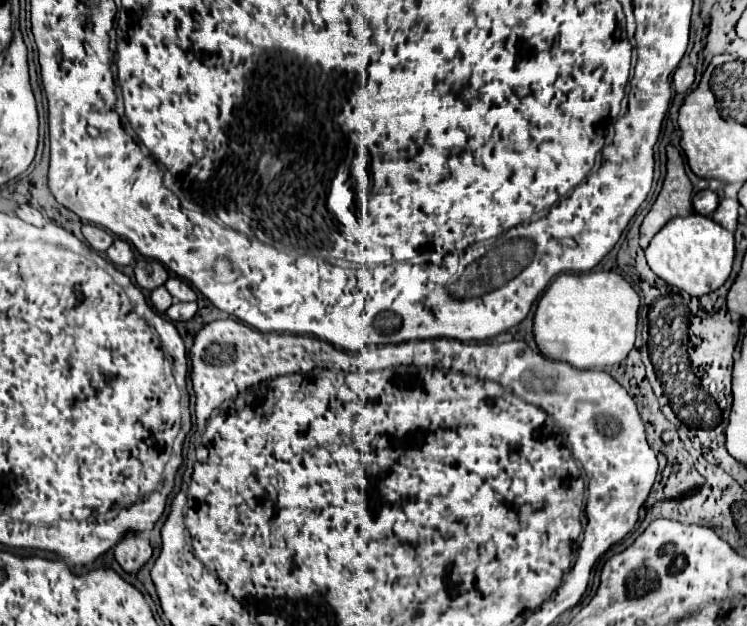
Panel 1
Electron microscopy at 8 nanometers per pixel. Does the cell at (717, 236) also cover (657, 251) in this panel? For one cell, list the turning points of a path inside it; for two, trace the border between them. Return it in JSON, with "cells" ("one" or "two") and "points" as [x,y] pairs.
{"cells":"one","points":[[715,234],[681,244]]}

